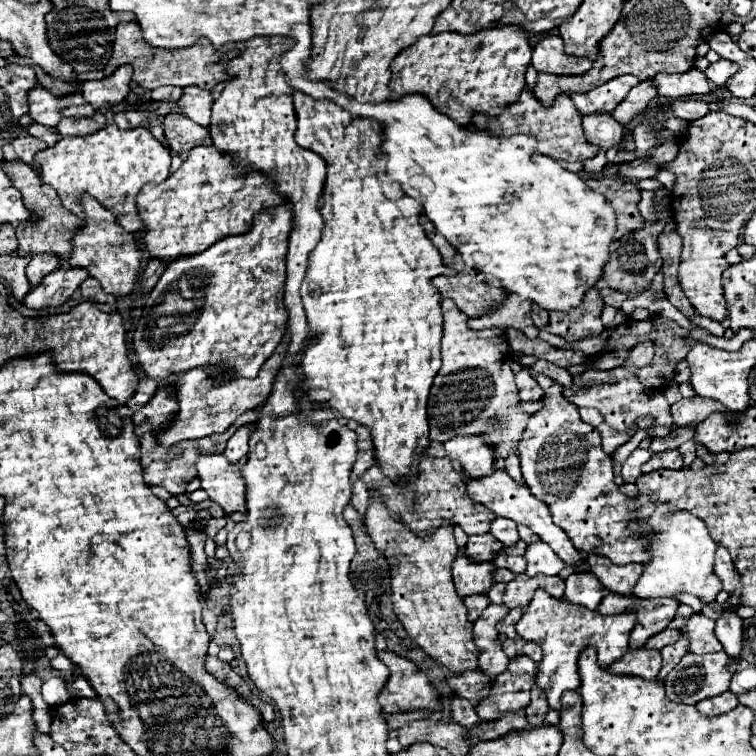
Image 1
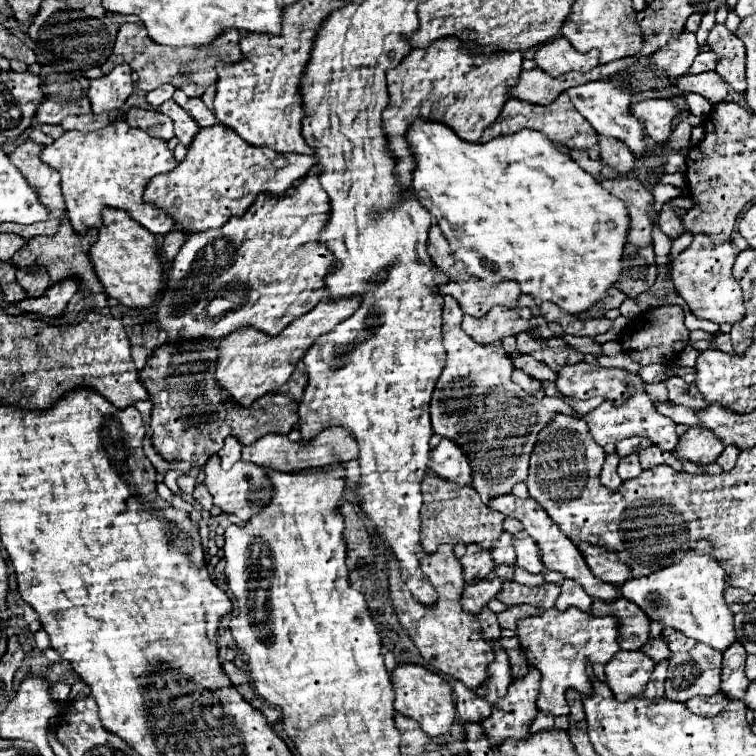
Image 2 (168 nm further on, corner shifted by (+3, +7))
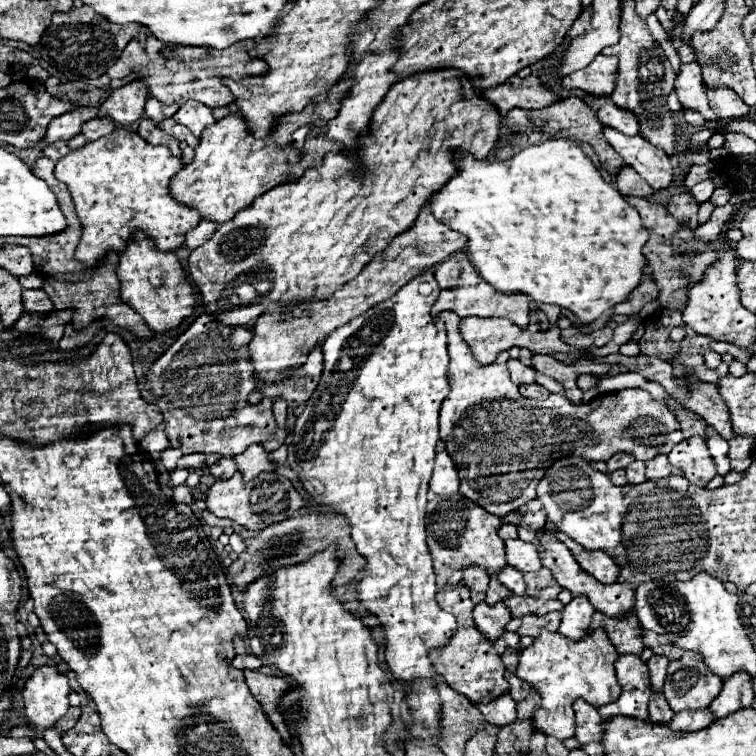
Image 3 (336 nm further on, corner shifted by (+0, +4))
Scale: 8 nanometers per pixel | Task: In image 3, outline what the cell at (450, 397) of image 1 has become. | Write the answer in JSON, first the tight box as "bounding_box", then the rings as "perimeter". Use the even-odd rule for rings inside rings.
{"bounding_box":[439,312,683,518],"perimeter":[[[443,312],[441,320],[445,322],[449,336],[451,360],[447,380],[451,392],[441,406],[439,436],[445,442],[447,454],[457,466],[461,480],[459,494],[475,504],[481,504],[481,508],[485,508],[489,514],[503,518],[537,498],[535,488],[539,480],[479,482],[481,478],[509,472],[547,470],[557,460],[571,454],[579,454],[589,462],[607,462],[617,452],[633,454],[635,460],[649,460],[659,454],[669,454],[675,444],[683,442],[683,432],[673,412],[663,402],[653,400],[653,396],[641,388],[607,392],[601,394],[601,398],[597,396],[581,406],[573,406],[563,394],[551,394],[547,402],[527,400],[527,404],[505,404],[509,400],[517,400],[519,392],[509,378],[509,354],[501,352],[495,364],[479,366],[467,344],[461,340],[459,316],[455,312]],[[485,400],[501,402],[497,402],[497,410],[471,410],[477,404],[485,404]]]}

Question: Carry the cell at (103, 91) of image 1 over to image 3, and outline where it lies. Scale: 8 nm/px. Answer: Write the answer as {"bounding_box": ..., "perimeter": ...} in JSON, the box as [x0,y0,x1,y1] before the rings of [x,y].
{"bounding_box":[99,80,149,126],"perimeter":[[[135,80],[127,86],[121,86],[111,92],[111,96],[101,104],[99,116],[109,116],[121,126],[129,126],[143,118],[145,100],[149,96],[149,88],[143,80]]]}

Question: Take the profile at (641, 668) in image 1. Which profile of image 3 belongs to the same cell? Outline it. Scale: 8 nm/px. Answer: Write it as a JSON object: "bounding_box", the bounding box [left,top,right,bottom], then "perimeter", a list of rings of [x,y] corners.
{"bounding_box":[599,654,651,720],"perimeter":[[[625,654],[619,656],[615,668],[623,690],[615,702],[599,710],[601,718],[611,720],[613,716],[629,716],[629,718],[647,720],[647,702],[651,696],[647,664],[639,656]]]}

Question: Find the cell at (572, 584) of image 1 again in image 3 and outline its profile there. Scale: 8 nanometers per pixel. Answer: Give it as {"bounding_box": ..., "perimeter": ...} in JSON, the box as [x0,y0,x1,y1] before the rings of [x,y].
{"bounding_box":[559,596,595,640],"perimeter":[[[585,596],[573,598],[561,612],[563,614],[563,620],[559,626],[561,636],[565,636],[569,640],[581,640],[589,630],[593,612],[595,612],[595,608],[591,606],[589,598],[585,598]]]}

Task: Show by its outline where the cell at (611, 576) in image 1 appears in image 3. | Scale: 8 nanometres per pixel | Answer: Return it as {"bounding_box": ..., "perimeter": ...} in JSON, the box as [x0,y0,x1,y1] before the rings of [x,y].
{"bounding_box":[555,532,619,584],"perimeter":[[[555,532],[555,536],[557,536],[557,540],[561,540],[571,550],[571,554],[579,562],[579,566],[585,572],[589,572],[591,576],[595,576],[599,582],[613,584],[617,580],[619,566],[615,564],[615,560],[609,554],[605,554],[601,550],[591,550],[589,552],[589,550],[581,548],[577,542],[569,540],[569,536],[565,536],[563,532]]]}

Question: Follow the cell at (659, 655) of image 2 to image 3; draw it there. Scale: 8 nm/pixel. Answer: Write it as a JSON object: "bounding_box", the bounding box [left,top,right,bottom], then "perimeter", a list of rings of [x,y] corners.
{"bounding_box":[647,656,669,692],"perimeter":[[[653,656],[647,662],[647,666],[649,666],[649,682],[651,682],[651,690],[653,692],[661,692],[663,690],[667,664],[669,664],[669,660],[665,656]]]}

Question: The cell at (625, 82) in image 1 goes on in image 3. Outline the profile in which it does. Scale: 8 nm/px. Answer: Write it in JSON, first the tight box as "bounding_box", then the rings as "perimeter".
{"bounding_box":[603,128,675,190],"perimeter":[[[603,128],[603,134],[615,152],[621,154],[625,164],[635,168],[635,172],[641,174],[651,188],[661,190],[671,186],[675,178],[673,166],[661,148],[649,144],[641,136],[625,136],[613,128]]]}

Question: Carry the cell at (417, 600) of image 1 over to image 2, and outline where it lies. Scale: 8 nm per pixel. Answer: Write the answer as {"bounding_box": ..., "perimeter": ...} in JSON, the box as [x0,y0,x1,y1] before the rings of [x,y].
{"bounding_box":[388,545,494,689],"perimeter":[[[440,545],[436,553],[428,553],[420,559],[420,567],[426,571],[430,583],[438,593],[438,601],[434,609],[426,609],[426,605],[418,605],[410,591],[404,587],[404,581],[398,573],[398,563],[394,555],[388,553],[388,591],[392,607],[400,619],[400,625],[410,633],[412,641],[416,643],[420,655],[444,675],[460,679],[466,687],[476,689],[486,679],[486,665],[494,659],[492,647],[482,639],[480,625],[472,613],[466,613],[460,605],[460,593],[464,587],[464,575],[458,557],[454,555],[452,545]]]}

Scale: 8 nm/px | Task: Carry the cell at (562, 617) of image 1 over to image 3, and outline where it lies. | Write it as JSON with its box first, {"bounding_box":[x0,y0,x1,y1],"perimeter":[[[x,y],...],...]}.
{"bounding_box":[515,628,621,740],"perimeter":[[[601,628],[579,642],[571,642],[557,632],[541,630],[541,636],[533,642],[533,646],[519,654],[519,666],[515,672],[519,680],[531,684],[531,688],[541,696],[541,704],[531,718],[533,728],[547,736],[555,736],[557,740],[565,740],[575,734],[575,714],[571,706],[577,698],[583,698],[595,708],[617,700],[621,692],[615,676],[617,656],[617,650]]]}

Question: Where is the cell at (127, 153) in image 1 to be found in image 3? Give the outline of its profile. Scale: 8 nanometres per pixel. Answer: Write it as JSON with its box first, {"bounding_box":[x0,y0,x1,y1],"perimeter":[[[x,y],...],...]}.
{"bounding_box":[55,128,201,268],"perimeter":[[[115,128],[111,136],[103,136],[101,140],[87,142],[83,148],[73,150],[65,158],[61,158],[55,166],[55,178],[67,184],[77,216],[83,224],[83,236],[75,250],[75,258],[85,268],[93,268],[93,264],[97,264],[97,260],[101,260],[101,256],[105,256],[109,248],[113,248],[113,252],[117,254],[123,252],[131,234],[137,230],[145,232],[161,252],[179,250],[185,244],[187,230],[195,228],[201,222],[201,214],[195,208],[179,204],[169,194],[169,182],[181,168],[183,168],[183,162],[175,158],[169,152],[169,148],[153,146],[147,140],[143,140],[139,134],[129,132],[125,128]]]}

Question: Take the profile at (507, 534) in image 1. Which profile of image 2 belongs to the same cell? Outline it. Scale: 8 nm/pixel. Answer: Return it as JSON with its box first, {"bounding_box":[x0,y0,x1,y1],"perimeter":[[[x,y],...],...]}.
{"bounding_box":[492,531,516,565],"perimeter":[[[502,531],[502,537],[494,543],[494,551],[492,551],[492,559],[496,561],[496,565],[500,565],[500,563],[514,565],[516,563],[516,553],[514,553],[512,541],[514,541],[514,537],[508,531]]]}

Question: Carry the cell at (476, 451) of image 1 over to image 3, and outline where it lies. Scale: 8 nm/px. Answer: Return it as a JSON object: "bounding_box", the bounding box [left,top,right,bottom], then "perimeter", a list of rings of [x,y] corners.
{"bounding_box":[431,452,459,496],"perimeter":[[[439,452],[435,456],[435,468],[431,478],[431,492],[439,496],[451,496],[459,490],[459,476],[453,460],[447,452]]]}

